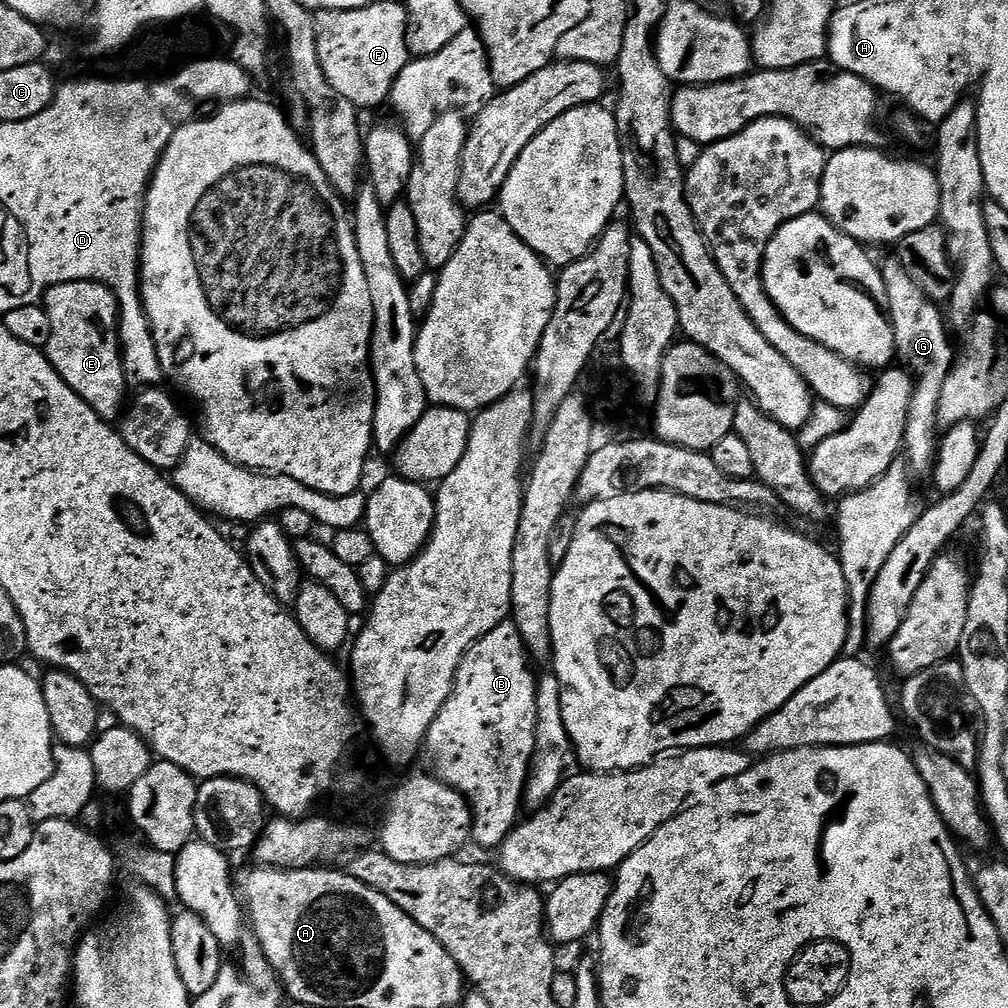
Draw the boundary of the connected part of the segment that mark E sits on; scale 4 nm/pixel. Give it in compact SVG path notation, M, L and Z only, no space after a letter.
M79 280L78 282L66 282L54 286L44 293L43 307L48 310L50 318L50 342L46 349L46 355L58 370L61 385L67 391L78 394L98 418L109 422L119 421L126 408L124 400L124 358L120 347L121 333L118 331L118 317L120 305L116 302L116 296L104 284L96 284L92 280Z

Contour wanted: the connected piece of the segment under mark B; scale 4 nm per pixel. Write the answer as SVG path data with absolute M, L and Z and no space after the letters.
M505 622L494 626L462 658L450 698L438 710L438 718L428 731L426 752L432 755L431 767L445 784L460 792L472 810L472 835L480 848L499 849L500 843L512 833L521 819L524 786L532 768L532 755L536 745L536 682L533 665L525 649L522 634L516 625Z

